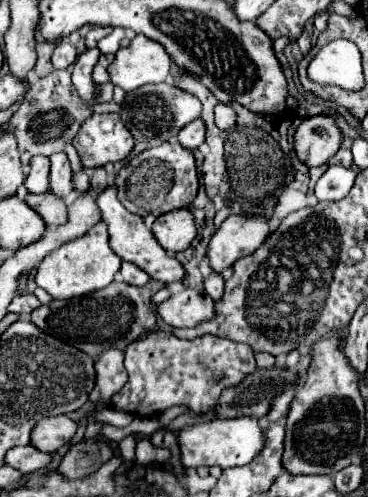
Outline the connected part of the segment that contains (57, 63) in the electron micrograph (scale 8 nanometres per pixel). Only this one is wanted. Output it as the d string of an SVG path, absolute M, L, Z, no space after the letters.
M62 40L56 50L52 52L52 66L56 70L62 70L62 68L68 68L76 58L76 48L72 44L68 44L68 40Z

